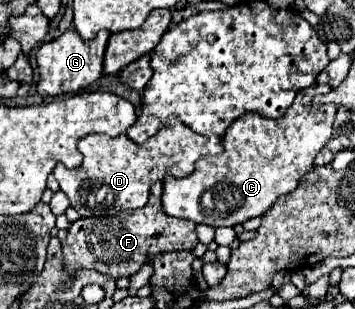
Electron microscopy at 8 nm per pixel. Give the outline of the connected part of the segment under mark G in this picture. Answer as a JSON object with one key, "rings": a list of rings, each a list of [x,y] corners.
{"rings":[[[66,30],[60,38],[42,44],[36,52],[36,66],[40,72],[38,94],[58,96],[66,92],[76,92],[92,84],[102,74],[102,58],[106,52],[108,38],[110,38],[108,30],[100,30],[92,40],[82,40],[76,30]]]}

